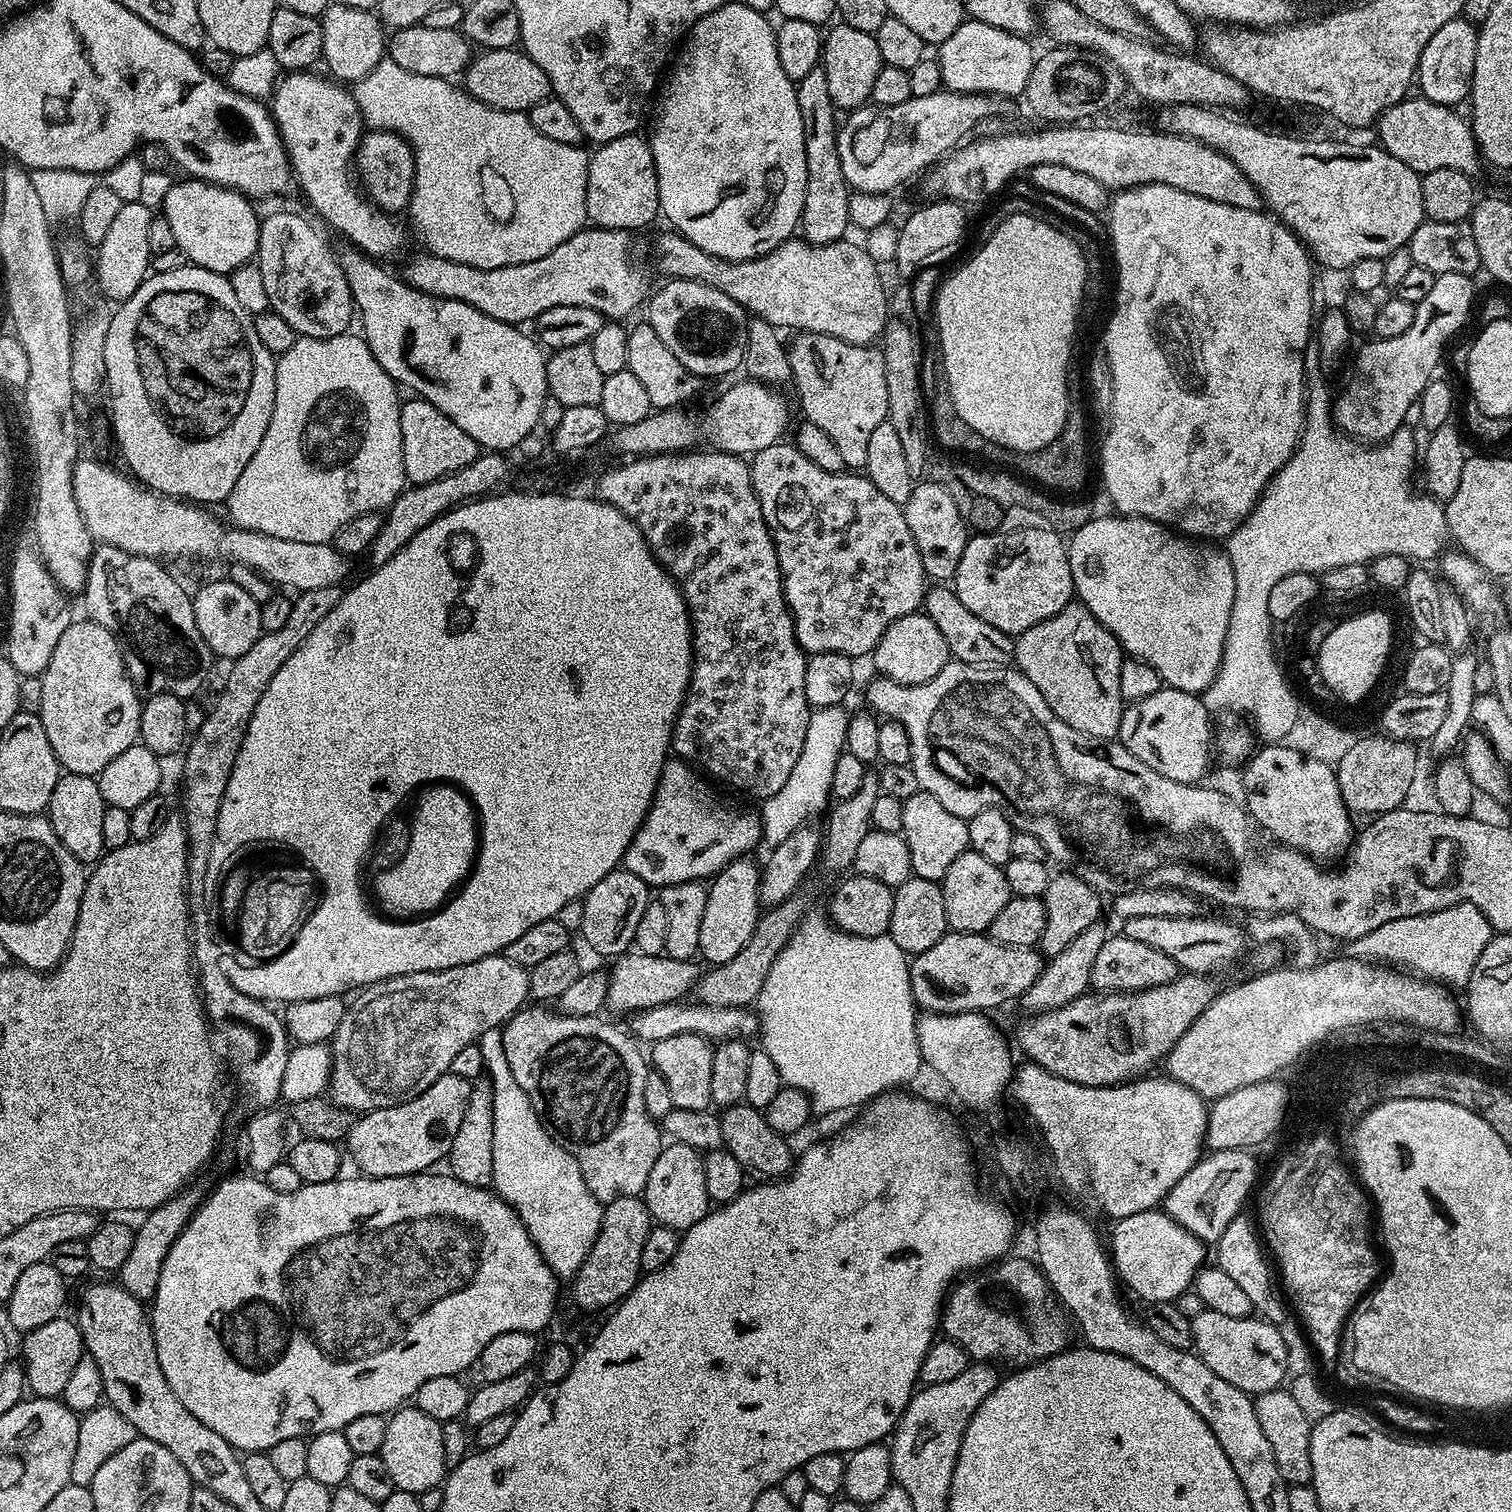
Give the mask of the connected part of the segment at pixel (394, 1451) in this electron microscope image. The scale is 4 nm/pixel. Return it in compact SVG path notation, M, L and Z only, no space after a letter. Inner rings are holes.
M401 1406L387 1417L386 1438L382 1442L379 1455L386 1462L386 1471L392 1479L393 1489L401 1492L422 1493L431 1488L441 1487L446 1476L446 1454L442 1450L441 1421L430 1418L430 1414L422 1414L415 1406Z

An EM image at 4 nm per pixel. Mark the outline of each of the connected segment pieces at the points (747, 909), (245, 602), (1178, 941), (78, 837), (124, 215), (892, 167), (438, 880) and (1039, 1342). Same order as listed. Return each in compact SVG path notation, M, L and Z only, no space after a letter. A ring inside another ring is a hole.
M738 858L730 862L721 872L711 877L707 885L706 911L702 913L702 927L698 934L699 955L709 960L708 964L715 966L730 962L742 946L750 941L756 923L762 915L760 903L760 873L761 869L752 858Z
M229 578L212 580L209 584L202 585L197 592L194 592L192 605L194 606L194 622L198 622L198 634L202 634L206 646L210 646L213 657L235 658L246 654L246 650L250 650L250 646L254 646L254 642L262 634L261 604Z
M1203 914L1186 918L1130 918L1123 921L1122 934L1134 942L1146 942L1154 950L1162 950L1174 958L1177 969L1185 973L1217 974L1228 968L1244 952L1246 932L1228 920L1207 920Z
M73 772L61 775L58 786L54 786L54 794L50 794L46 815L54 834L58 834L62 846L66 846L66 850L70 850L70 854L74 854L74 858L85 866L95 865L106 851L102 842L102 814L105 807L100 781L94 776Z
M124 203L122 210L114 218L106 238L94 252L94 282L100 286L100 292L108 300L123 302L142 286L142 282L150 275L150 265L154 257L150 250L150 222L153 209L137 203Z
M941 90L913 96L902 106L853 108L847 113L848 121L839 125L836 134L842 174L849 189L857 193L892 194L899 184L906 183L911 176L919 177L943 160L983 120L1006 115L1012 104L1008 98Z
M414 784L406 802L390 806L383 819L376 822L372 839L368 840L368 859L360 863L360 875L366 878L361 884L374 897L369 901L374 921L383 926L394 922L404 926L404 920L408 922L408 916L414 910L420 910L428 918L430 914L434 918L442 917L450 902L468 890L470 866L480 856L478 846L484 844L480 827L482 810L478 810L478 802L474 802L474 796L468 790L458 786L456 794L448 788L434 790L434 784L424 784L422 792ZM390 806L394 806L394 810ZM376 856L400 857L368 881L372 868L380 864Z
M1015 1254L973 1271L953 1283L942 1305L942 1332L947 1339L962 1345L973 1361L1012 1364L1008 1366L1016 1370L1027 1368L1038 1360L1049 1360L1065 1351L1070 1344L1067 1323L1065 1309L1050 1291L1044 1273L1033 1261L1031 1264L1028 1260L1019 1260Z

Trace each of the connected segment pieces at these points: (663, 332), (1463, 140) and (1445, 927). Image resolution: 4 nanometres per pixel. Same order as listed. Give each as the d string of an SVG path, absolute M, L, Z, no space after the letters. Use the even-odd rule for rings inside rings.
M672 278L665 284L668 284L665 288L651 293L646 304L646 320L654 326L658 338L670 346L674 358L701 378L724 376L739 369L744 362L750 319L744 307L722 290L699 284L697 280Z
M1405 98L1383 112L1378 121L1379 143L1398 162L1406 162L1410 170L1426 173L1430 170L1462 170L1476 174L1482 165L1480 148L1472 133L1472 125L1459 116L1455 107L1435 104L1423 98Z
M1455 904L1425 916L1386 922L1386 926L1378 926L1378 930L1370 930L1370 934L1351 941L1350 948L1353 957L1395 966L1425 980L1463 989L1474 970L1474 962L1478 962L1478 954L1486 950L1493 935L1494 929L1482 910L1473 904Z

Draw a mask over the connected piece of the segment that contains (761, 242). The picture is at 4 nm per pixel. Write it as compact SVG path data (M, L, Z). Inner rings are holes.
M726 2L718 10L706 14L688 33L667 73L668 85L664 88L664 97L660 100L660 113L656 116L656 125L652 128L650 143L654 154L654 166L658 174L660 191L660 210L663 219L668 219L673 229L686 237L698 250L717 256L723 260L756 260L766 255L782 242L793 239L800 227L800 215L806 198L806 146L802 130L802 114L798 114L796 84L782 70L782 61L778 59L778 42L776 28L768 21L769 17L758 10L750 10L743 2Z

